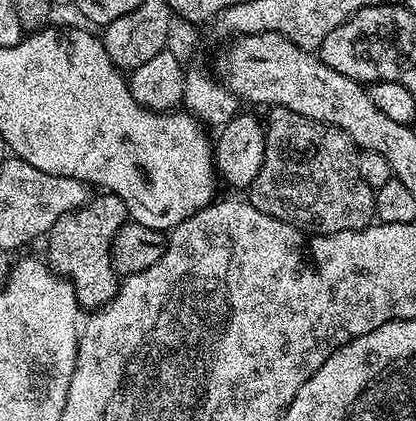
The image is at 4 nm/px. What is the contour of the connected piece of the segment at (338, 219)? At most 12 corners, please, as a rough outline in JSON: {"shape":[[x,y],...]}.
{"shape":[[274,108],[247,200],[313,235],[374,224],[342,129]]}

